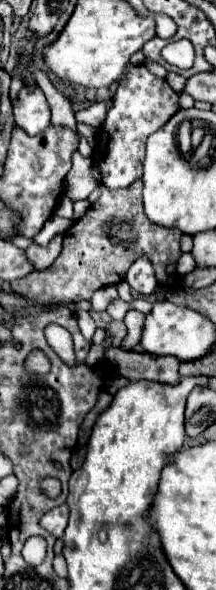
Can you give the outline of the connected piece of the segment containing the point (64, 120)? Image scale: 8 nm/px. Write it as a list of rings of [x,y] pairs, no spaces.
[[[32,68],[32,76],[36,78],[36,84],[42,88],[44,96],[46,96],[46,100],[48,100],[48,104],[50,104],[52,124],[54,124],[54,126],[64,126],[64,128],[76,130],[76,118],[74,118],[70,100],[64,98],[64,96],[54,88],[54,84],[48,80],[48,76],[46,76],[40,68]]]

